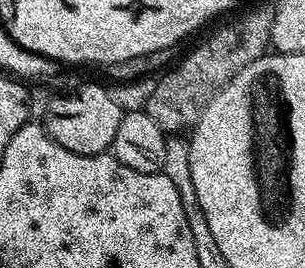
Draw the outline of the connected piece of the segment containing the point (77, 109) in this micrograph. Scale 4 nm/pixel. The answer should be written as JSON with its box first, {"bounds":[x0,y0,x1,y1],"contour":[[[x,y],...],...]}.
{"bounds":[43,84,123,156],"contour":[[[85,84],[70,96],[61,96],[58,100],[51,101],[49,113],[43,117],[43,123],[49,137],[59,142],[63,150],[94,156],[112,149],[115,130],[119,130],[122,115],[123,111],[111,98],[108,87],[100,88],[97,84]]]}

